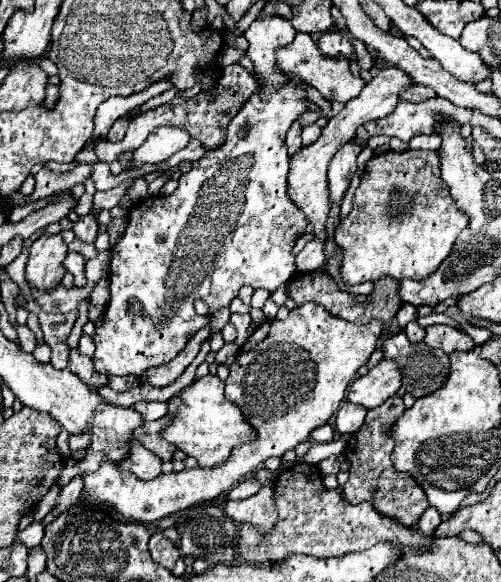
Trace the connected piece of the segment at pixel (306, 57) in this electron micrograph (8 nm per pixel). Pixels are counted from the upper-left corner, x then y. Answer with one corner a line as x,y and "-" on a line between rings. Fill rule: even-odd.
297,33
293,45
287,45
285,49
281,49
281,53
277,53
277,59
281,61
281,69
285,69
285,73
293,73
293,77
301,77
305,79
309,85
313,85
327,101
351,101
355,99
361,89
367,85
359,75
353,75
349,69
349,59
333,59
323,55
315,41
311,39
311,35
307,33

